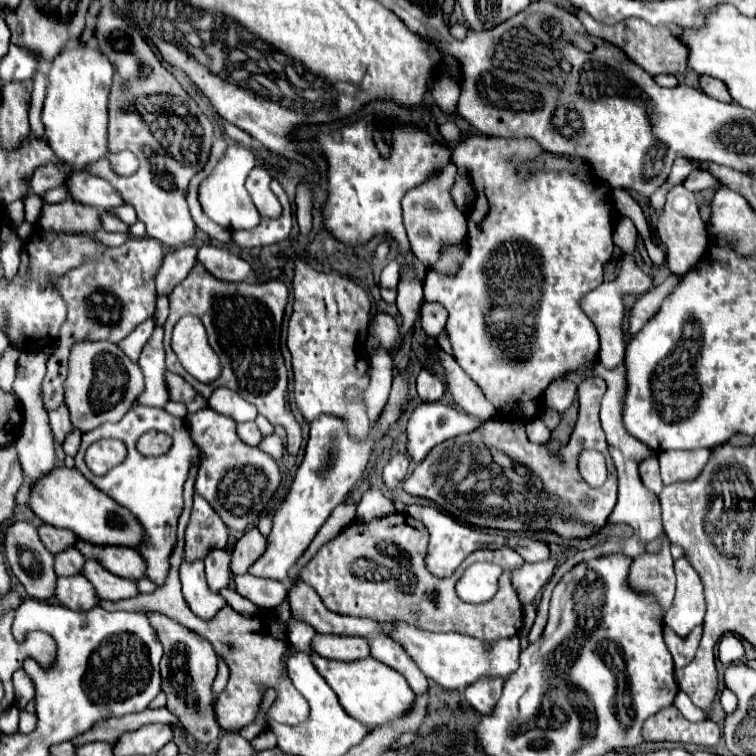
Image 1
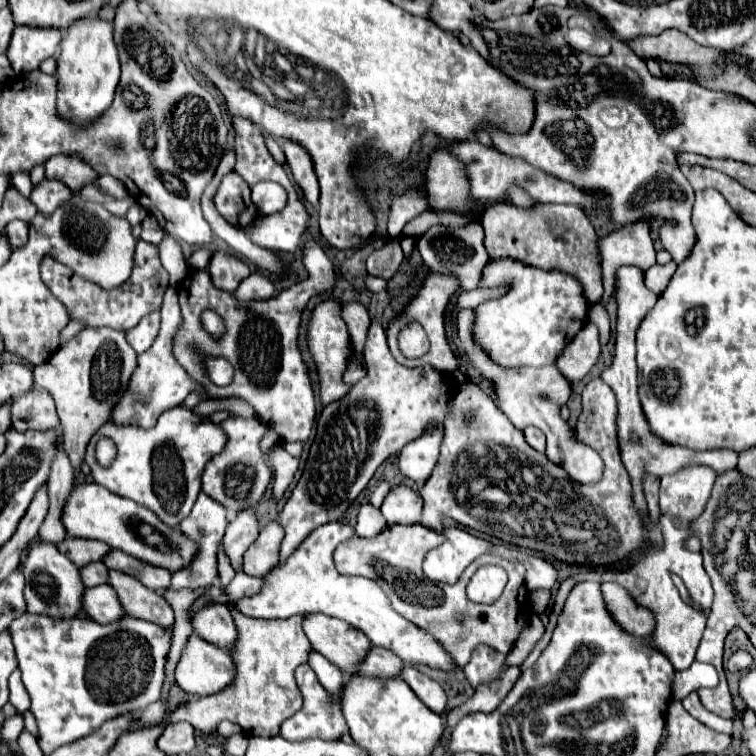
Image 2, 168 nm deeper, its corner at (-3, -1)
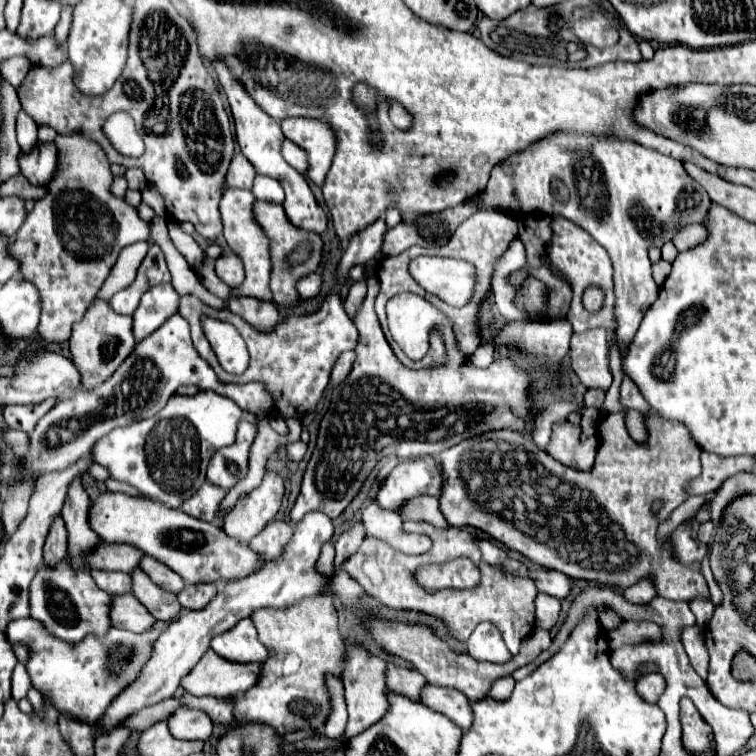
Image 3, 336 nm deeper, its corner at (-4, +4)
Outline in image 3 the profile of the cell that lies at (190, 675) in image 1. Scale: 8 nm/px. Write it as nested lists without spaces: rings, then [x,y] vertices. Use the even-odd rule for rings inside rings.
[[[208,651],[198,665],[182,679],[182,687],[192,695],[238,695],[258,683],[262,665],[230,663]]]

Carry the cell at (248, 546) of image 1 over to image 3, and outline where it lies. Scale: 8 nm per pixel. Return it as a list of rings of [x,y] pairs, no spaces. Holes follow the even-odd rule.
[[[272,521],[270,525],[266,525],[264,531],[260,531],[250,541],[250,547],[268,559],[276,559],[280,557],[280,553],[284,553],[284,547],[288,545],[290,539],[292,539],[292,525],[286,521]]]

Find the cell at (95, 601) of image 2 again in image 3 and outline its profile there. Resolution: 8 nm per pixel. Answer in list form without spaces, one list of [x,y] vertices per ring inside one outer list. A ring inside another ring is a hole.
[[[130,593],[112,597],[110,617],[112,617],[114,627],[126,629],[132,633],[150,631],[156,623],[156,619],[148,613],[148,609],[144,609],[144,605]]]

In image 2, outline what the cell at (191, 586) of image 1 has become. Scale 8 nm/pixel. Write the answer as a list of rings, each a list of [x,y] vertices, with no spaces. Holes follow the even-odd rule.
[[[215,602],[195,610],[193,630],[197,636],[219,648],[231,648],[237,638],[237,630],[227,606],[215,606]]]

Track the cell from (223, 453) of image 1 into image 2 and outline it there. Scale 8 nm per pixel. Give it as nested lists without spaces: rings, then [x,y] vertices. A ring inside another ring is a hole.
[[[227,418],[219,426],[223,426],[223,432],[227,434],[227,446],[223,448],[221,454],[217,454],[215,458],[211,458],[211,462],[207,462],[201,480],[201,490],[235,514],[239,510],[257,510],[259,500],[263,498],[273,478],[273,470],[267,466],[265,456],[259,450],[259,440],[267,432],[267,426],[263,426],[259,418],[251,420]]]

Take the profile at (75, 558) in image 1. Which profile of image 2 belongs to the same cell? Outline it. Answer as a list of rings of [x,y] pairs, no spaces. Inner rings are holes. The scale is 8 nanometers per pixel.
[[[91,562],[91,566],[79,568],[85,586],[99,586],[107,582],[107,566],[103,562]]]

